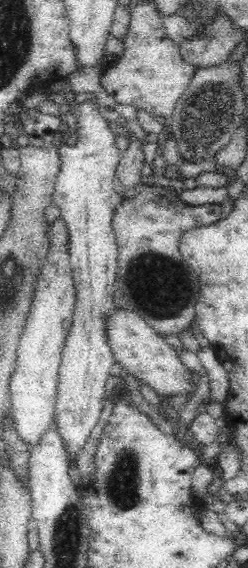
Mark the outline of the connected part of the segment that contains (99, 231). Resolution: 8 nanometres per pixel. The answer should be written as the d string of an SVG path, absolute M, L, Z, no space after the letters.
M92 98L79 104L77 109L73 111L77 134L74 139L66 142L65 148L60 152L61 168L52 198L52 202L60 208L60 216L67 227L68 255L72 268L72 279L75 283L75 299L77 299L71 328L65 338L65 346L63 346L61 354L54 410L57 431L63 439L65 449L69 451L71 463L77 463L77 457L87 443L91 430L99 422L99 414L103 410L103 396L109 392L113 383L110 375L111 366L116 362L107 340L106 318L117 308L114 301L114 286L118 268L118 248L115 231L112 228L115 204L112 182L122 151L115 145L115 133L109 127L109 120L103 117L104 112L105 108L101 108Z

